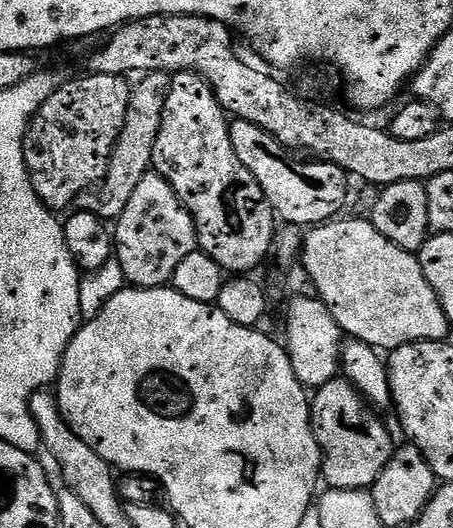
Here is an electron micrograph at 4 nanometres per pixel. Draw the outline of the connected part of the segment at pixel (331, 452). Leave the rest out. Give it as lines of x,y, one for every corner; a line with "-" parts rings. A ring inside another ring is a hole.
345,378
329,380
313,393
310,422
322,451
322,476
331,488
356,490
373,488
380,470
388,466
396,447
386,424
361,392

